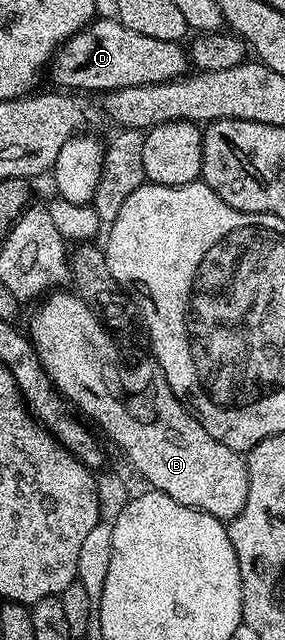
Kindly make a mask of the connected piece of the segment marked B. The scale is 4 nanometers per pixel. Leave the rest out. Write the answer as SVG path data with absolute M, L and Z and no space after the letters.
M67 291L48 292L38 302L40 305L32 311L31 322L27 325L28 330L26 329L31 345L39 356L39 362L55 390L96 430L104 429L107 432L108 439L127 456L128 463L151 484L148 486L152 490L167 493L169 499L177 499L177 503L185 507L200 509L213 515L218 521L230 523L241 511L241 507L245 507L245 499L249 495L246 460L235 450L225 447L225 443L213 439L213 435L209 435L209 431L201 427L195 414L175 398L155 360L147 359L136 365L122 365L123 357L115 346L116 338L103 324L98 312L82 296L71 291L63 292Z

